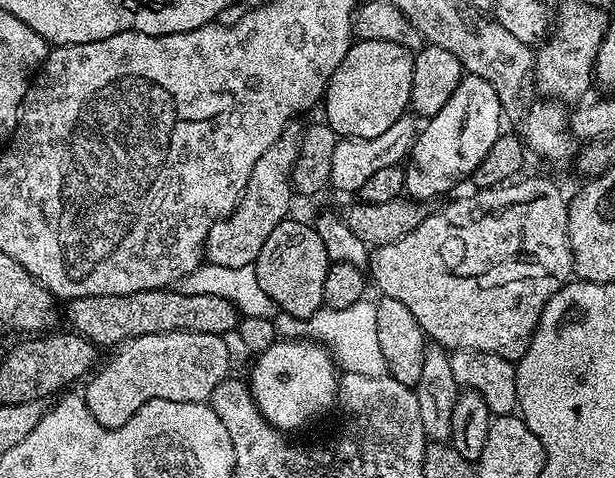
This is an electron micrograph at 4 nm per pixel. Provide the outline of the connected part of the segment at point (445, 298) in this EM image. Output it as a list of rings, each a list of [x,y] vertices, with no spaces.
[[[536,177],[520,182],[499,185],[497,189],[478,189],[471,197],[462,197],[459,201],[444,206],[439,213],[431,212],[422,220],[420,227],[416,227],[416,231],[408,231],[408,235],[404,235],[404,239],[396,239],[396,243],[379,245],[373,250],[368,273],[373,284],[374,281],[378,284],[379,294],[388,295],[392,299],[400,299],[400,303],[404,303],[404,307],[408,307],[408,311],[412,311],[412,315],[416,315],[427,338],[441,343],[447,350],[475,349],[481,353],[495,353],[515,363],[521,361],[522,356],[528,351],[535,331],[538,330],[538,320],[542,317],[548,299],[556,291],[565,287],[567,281],[571,280],[573,273],[570,272],[575,272],[574,256],[570,250],[570,240],[568,239],[570,206],[567,194],[562,194],[561,187],[546,177]]]

